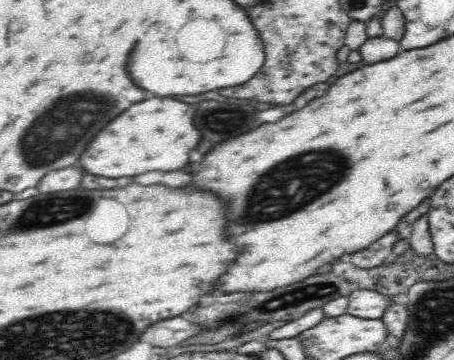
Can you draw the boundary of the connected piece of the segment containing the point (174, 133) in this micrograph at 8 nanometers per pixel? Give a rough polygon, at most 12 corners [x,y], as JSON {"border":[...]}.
{"border":[[131,106],[83,168],[107,178],[183,170],[203,142],[197,106]]}

